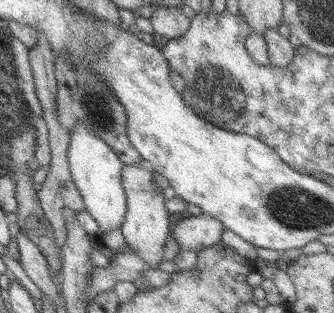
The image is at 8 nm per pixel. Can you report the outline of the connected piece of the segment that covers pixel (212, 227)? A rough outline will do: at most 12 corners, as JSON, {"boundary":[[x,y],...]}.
{"boundary":[[182,220],[170,238],[180,251],[200,253],[222,242],[218,220]]}

